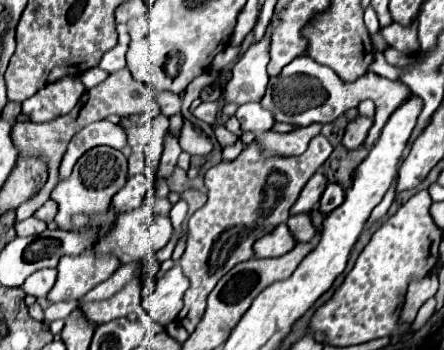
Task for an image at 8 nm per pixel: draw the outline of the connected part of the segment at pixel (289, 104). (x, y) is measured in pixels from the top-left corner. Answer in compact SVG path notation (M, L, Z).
M300 56L300 60L294 60L292 64L288 64L284 68L284 72L280 76L276 76L276 80L268 82L268 90L266 90L266 96L262 98L262 104L270 112L274 112L278 122L290 122L290 124L296 124L296 126L310 126L312 122L318 122L318 124L334 122L346 110L356 108L362 100L368 100L368 98L374 100L376 107L374 124L363 143L369 147L375 144L379 138L384 124L390 118L390 114L402 102L412 98L412 90L406 84L386 80L386 78L374 74L374 72L364 74L356 82L342 82L338 78L338 74L334 70L330 70L328 66L316 64L310 56Z

